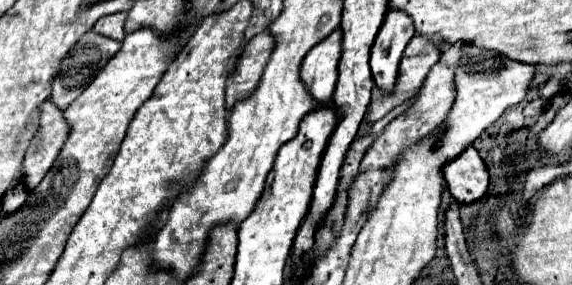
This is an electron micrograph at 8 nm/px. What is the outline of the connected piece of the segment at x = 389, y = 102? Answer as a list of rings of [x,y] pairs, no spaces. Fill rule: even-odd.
[[[414,35],[408,47],[404,49],[404,55],[398,67],[398,81],[394,89],[390,92],[383,92],[377,86],[373,87],[366,121],[372,125],[380,121],[384,115],[388,115],[390,109],[412,99],[416,91],[420,89],[420,85],[424,83],[430,67],[438,59],[440,59],[440,49],[432,41],[420,35]]]

